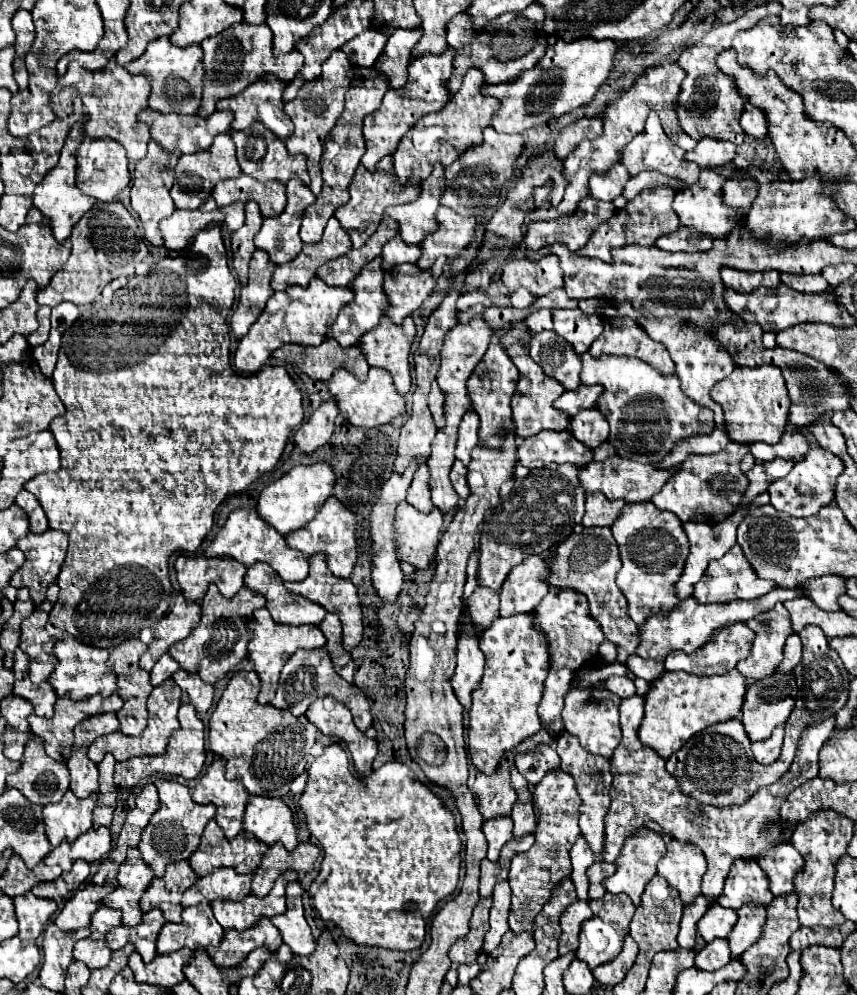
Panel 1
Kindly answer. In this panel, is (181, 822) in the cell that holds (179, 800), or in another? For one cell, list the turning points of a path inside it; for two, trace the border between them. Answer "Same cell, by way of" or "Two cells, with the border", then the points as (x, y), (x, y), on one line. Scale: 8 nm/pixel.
Same cell, by way of (179, 811)

